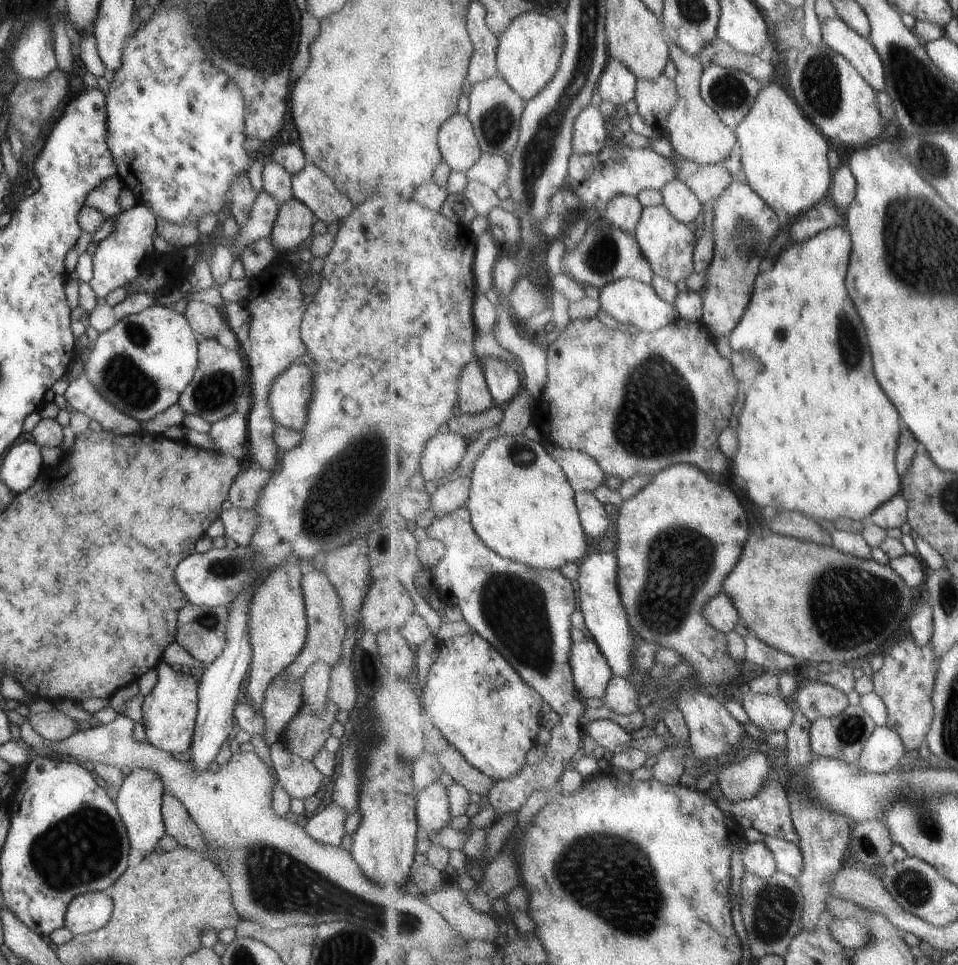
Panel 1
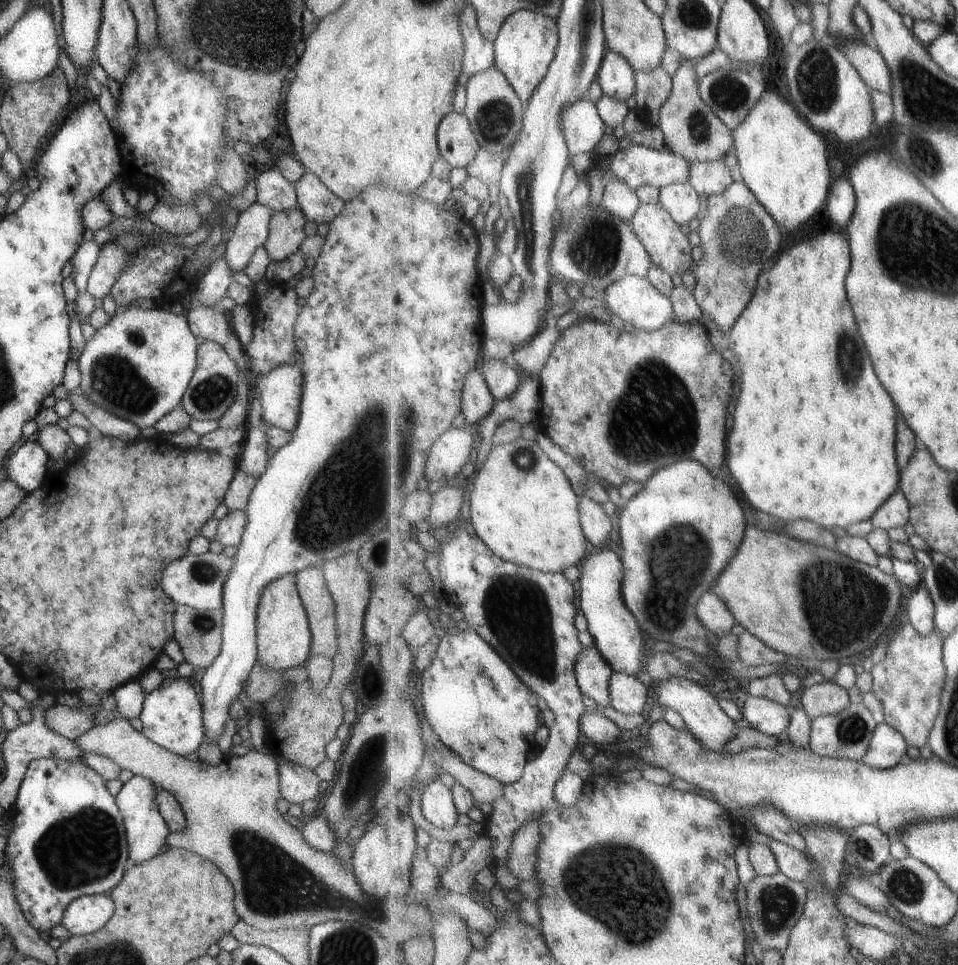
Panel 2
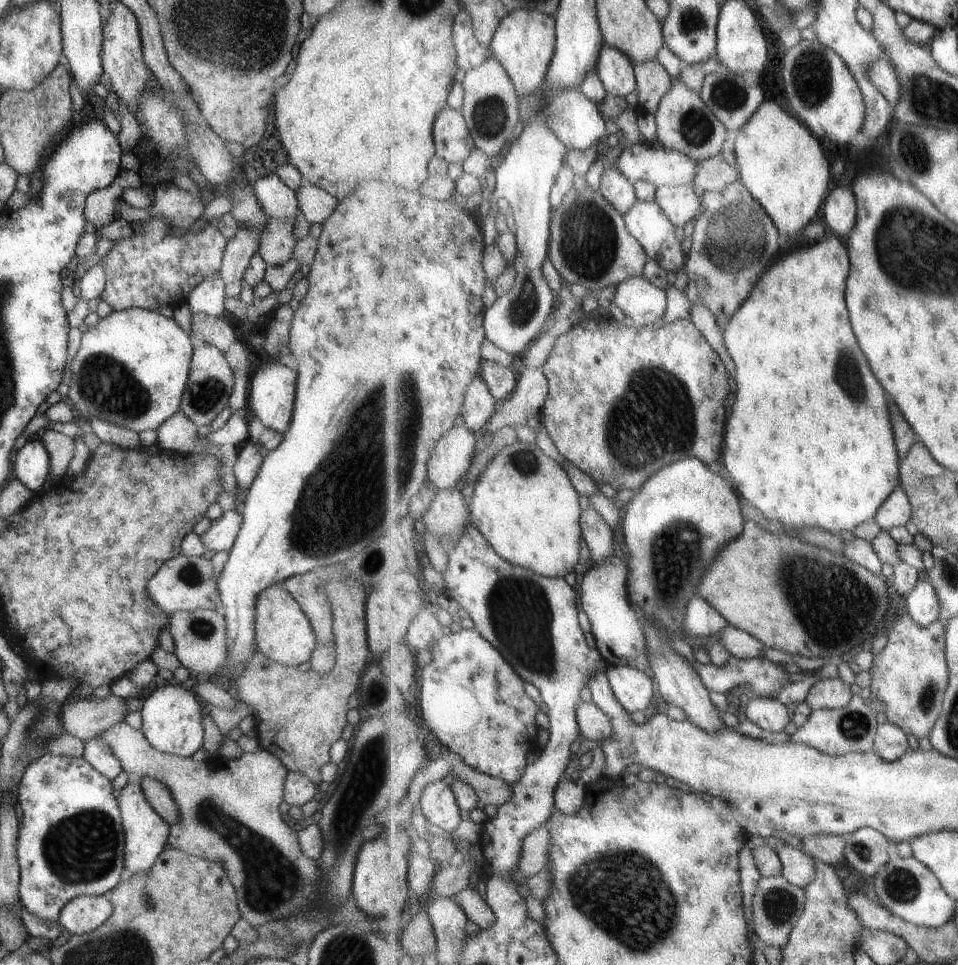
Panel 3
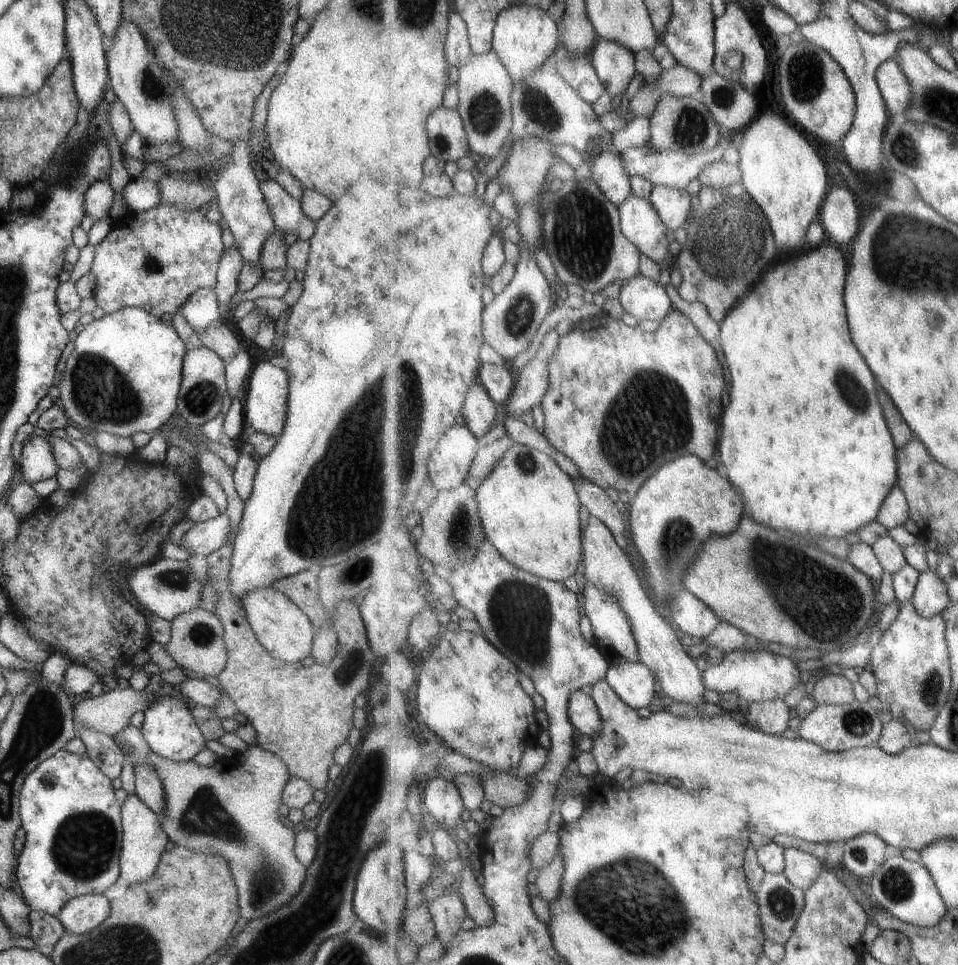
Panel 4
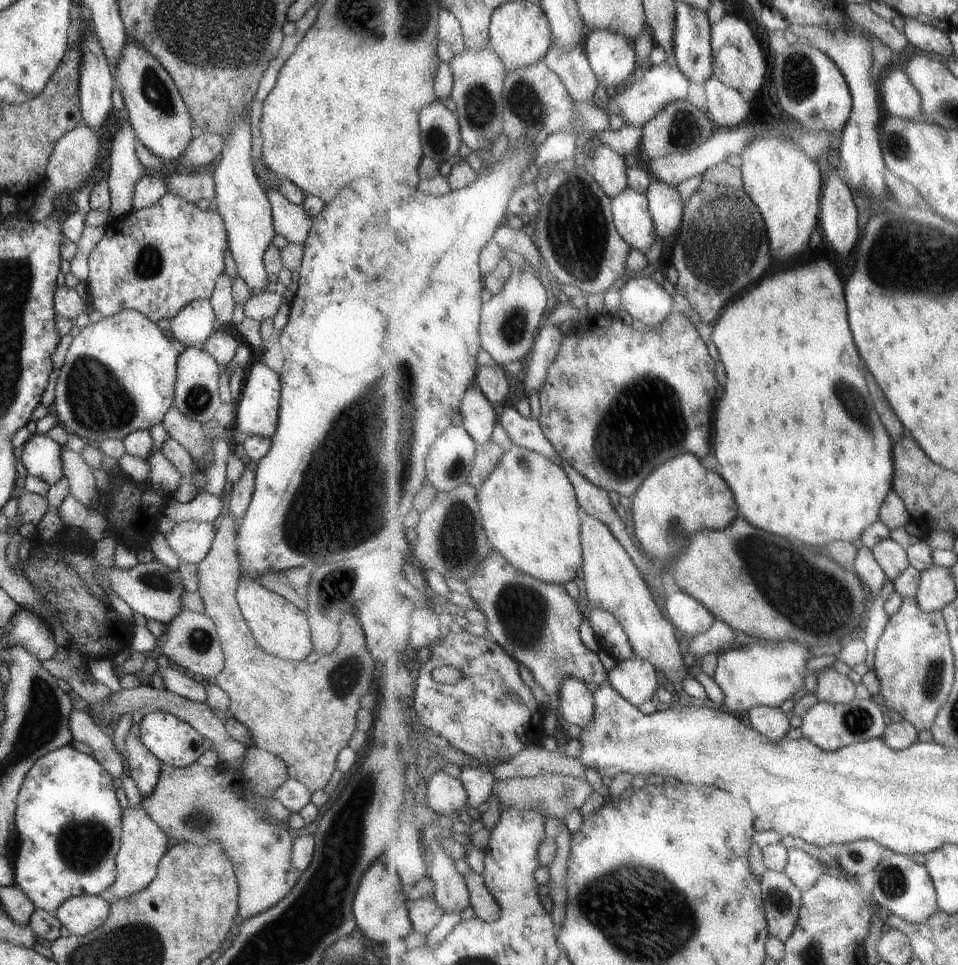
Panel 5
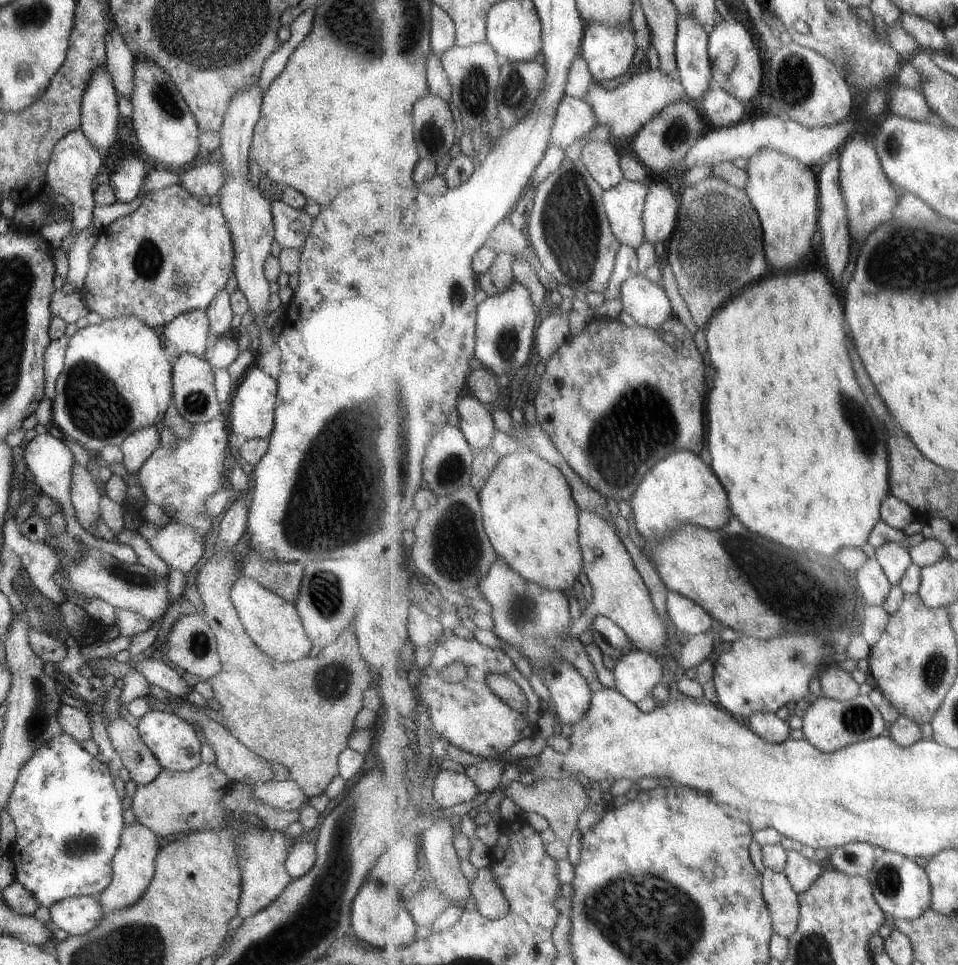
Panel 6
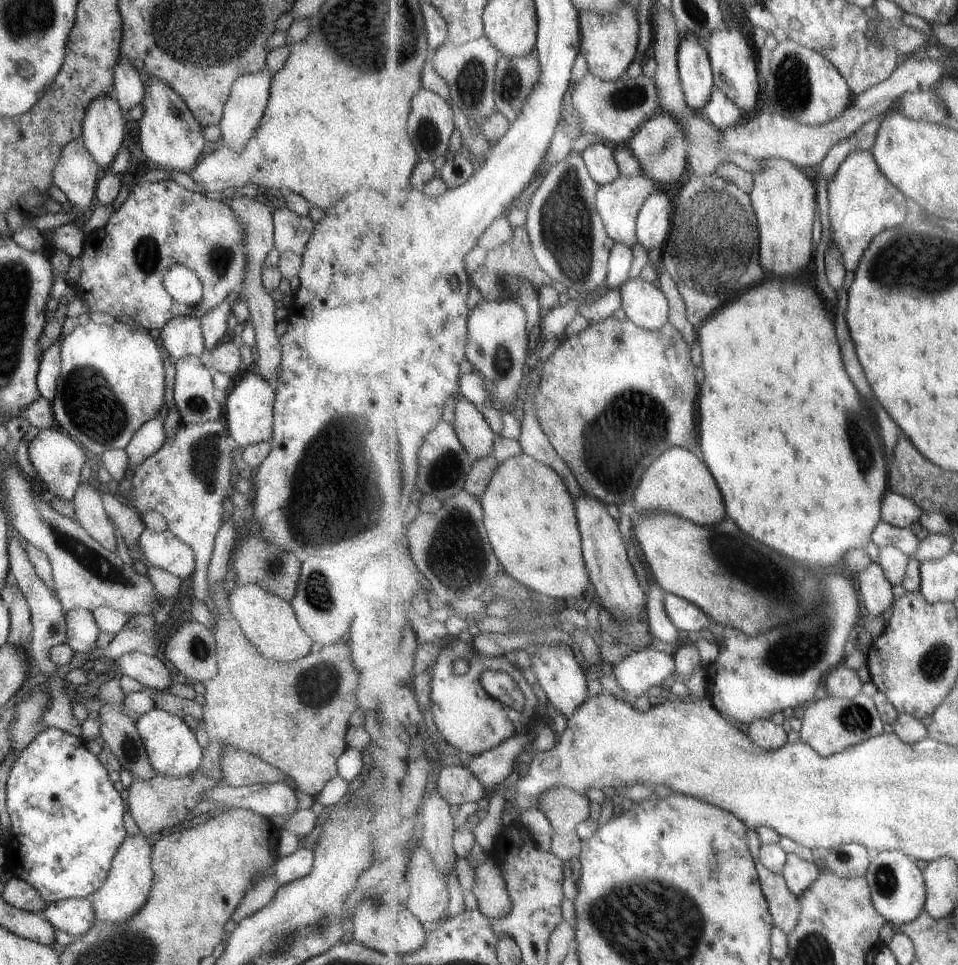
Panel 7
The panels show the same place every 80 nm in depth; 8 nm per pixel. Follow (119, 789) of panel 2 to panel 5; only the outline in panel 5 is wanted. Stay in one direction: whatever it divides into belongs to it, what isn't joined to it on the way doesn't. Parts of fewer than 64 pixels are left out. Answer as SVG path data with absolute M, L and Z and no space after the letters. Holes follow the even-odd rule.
M139 804L133 808L127 806L123 809L120 821L120 845L114 858L116 879L107 889L118 898L125 898L153 880L156 864L166 851L167 837Z

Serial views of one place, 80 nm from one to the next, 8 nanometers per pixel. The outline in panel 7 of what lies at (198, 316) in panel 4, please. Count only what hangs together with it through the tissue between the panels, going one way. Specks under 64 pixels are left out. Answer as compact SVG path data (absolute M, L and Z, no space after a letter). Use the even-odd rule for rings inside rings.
M185 314L170 318L161 328L158 342L167 352L177 360L178 358L193 355L201 356L204 350L202 330L200 329L200 317L187 316Z

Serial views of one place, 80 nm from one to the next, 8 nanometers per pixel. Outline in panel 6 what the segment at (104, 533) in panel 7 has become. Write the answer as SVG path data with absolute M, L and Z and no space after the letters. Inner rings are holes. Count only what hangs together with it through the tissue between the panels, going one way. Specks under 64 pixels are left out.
M77 460L72 464L70 483L69 483L69 498L74 510L74 516L84 531L89 531L89 526L99 517L100 494L95 486L94 479L89 475L89 472L83 465L80 465Z

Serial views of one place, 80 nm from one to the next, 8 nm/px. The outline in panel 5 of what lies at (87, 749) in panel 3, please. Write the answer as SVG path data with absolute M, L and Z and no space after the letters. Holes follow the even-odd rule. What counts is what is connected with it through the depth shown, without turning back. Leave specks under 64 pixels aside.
M73 709L69 713L68 725L72 738L89 745L91 756L112 776L122 774L122 758L111 742L110 735L100 729L85 712Z

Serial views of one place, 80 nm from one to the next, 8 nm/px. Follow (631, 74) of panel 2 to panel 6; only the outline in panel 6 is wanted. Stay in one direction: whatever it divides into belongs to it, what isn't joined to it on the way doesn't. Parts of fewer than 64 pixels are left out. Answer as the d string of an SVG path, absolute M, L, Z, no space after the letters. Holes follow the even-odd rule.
M631 23L621 27L587 24L581 55L587 61L594 80L617 80L632 69L637 54L636 32Z

